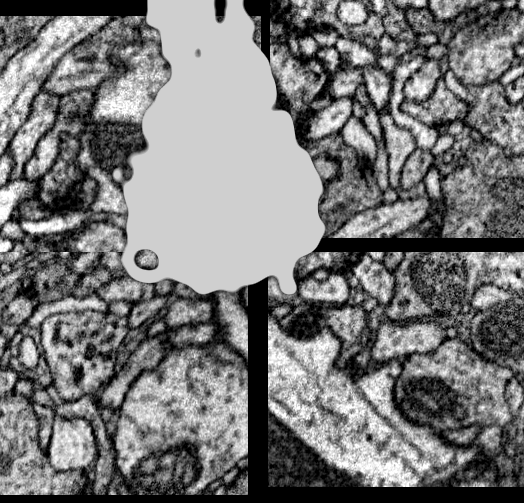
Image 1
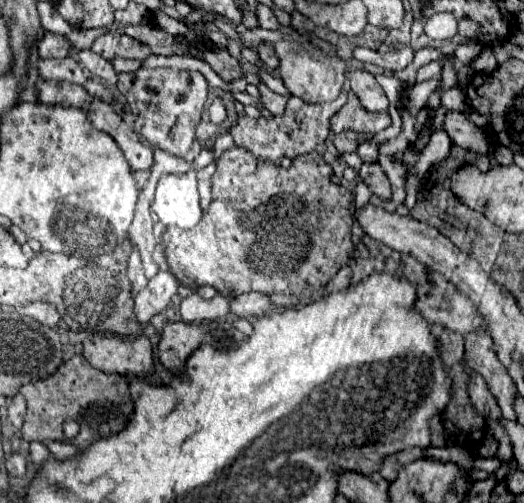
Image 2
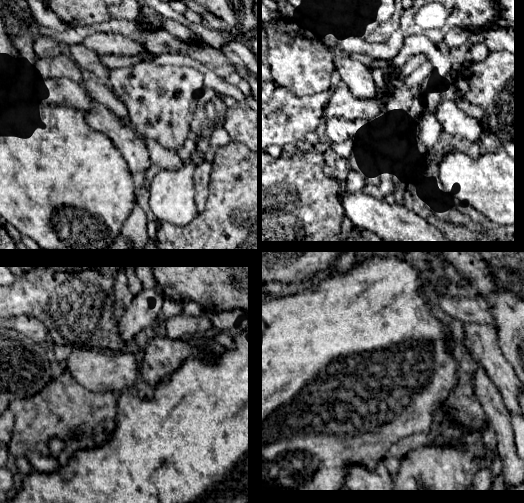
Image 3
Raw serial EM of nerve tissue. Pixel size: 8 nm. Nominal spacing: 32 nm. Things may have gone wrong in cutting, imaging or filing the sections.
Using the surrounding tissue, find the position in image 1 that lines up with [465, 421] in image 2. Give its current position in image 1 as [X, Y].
[56, 185]

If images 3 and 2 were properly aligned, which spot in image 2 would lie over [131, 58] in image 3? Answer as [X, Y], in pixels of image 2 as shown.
[137, 61]

